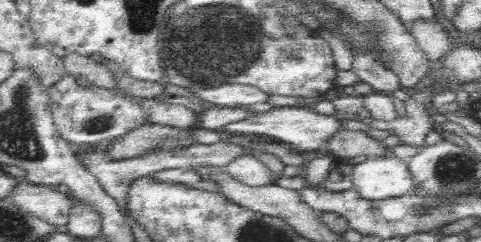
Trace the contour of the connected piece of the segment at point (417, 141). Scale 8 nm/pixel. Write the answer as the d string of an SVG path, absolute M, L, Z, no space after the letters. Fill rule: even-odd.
M434 90L411 91L411 98L405 103L407 116L398 117L389 123L375 120L372 126L375 129L387 131L388 135L398 138L399 144L407 144L421 152L422 148L427 146L425 138L427 134L434 130L435 125L430 122L430 114L426 112L426 107L430 107L431 97Z

